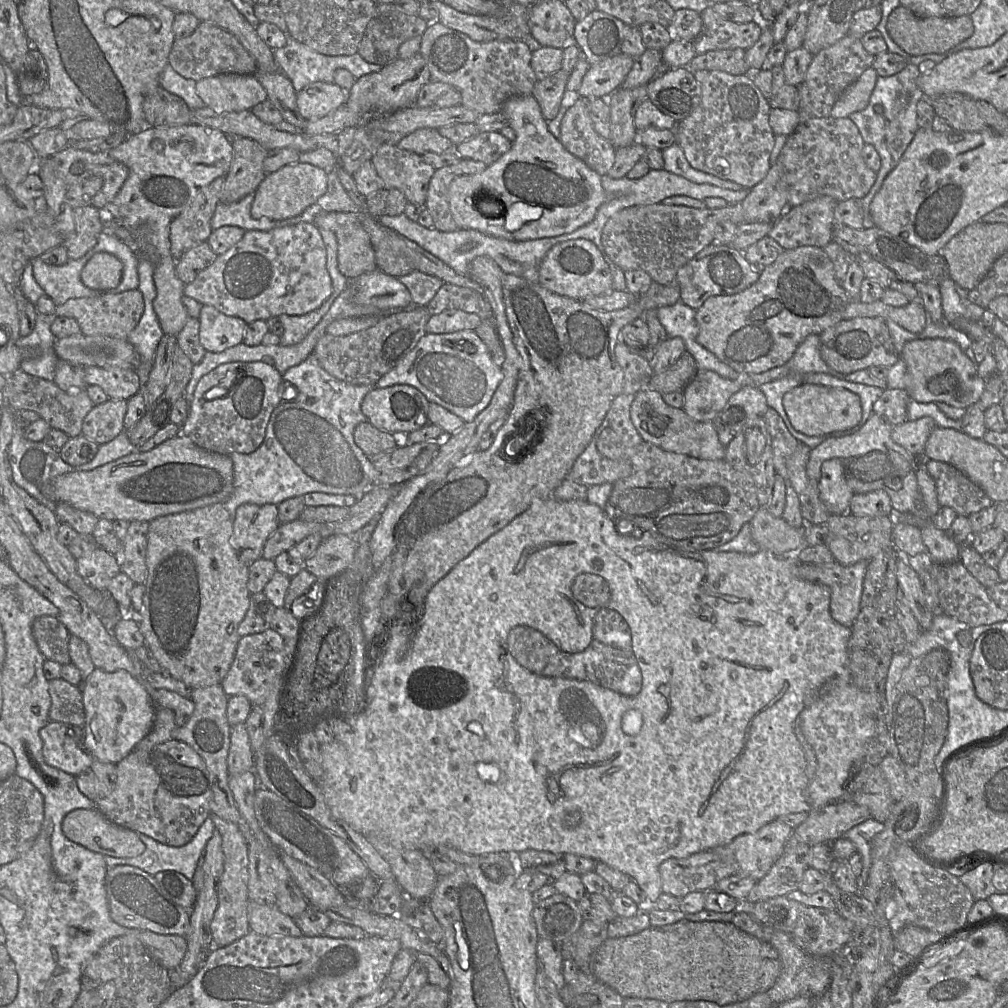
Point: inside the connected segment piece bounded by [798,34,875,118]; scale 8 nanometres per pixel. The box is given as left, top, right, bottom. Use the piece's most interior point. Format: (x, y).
(832, 70)

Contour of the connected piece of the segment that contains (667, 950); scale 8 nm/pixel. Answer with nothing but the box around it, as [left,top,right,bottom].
[591,919,781,1006]

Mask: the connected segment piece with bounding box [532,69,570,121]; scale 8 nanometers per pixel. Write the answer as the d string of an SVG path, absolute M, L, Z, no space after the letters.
M563 69L537 81L532 95L538 102L541 113L546 121L554 119L566 97L566 83L570 74Z

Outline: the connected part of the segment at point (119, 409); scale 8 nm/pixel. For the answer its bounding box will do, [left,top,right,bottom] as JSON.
[81,400,126,446]

